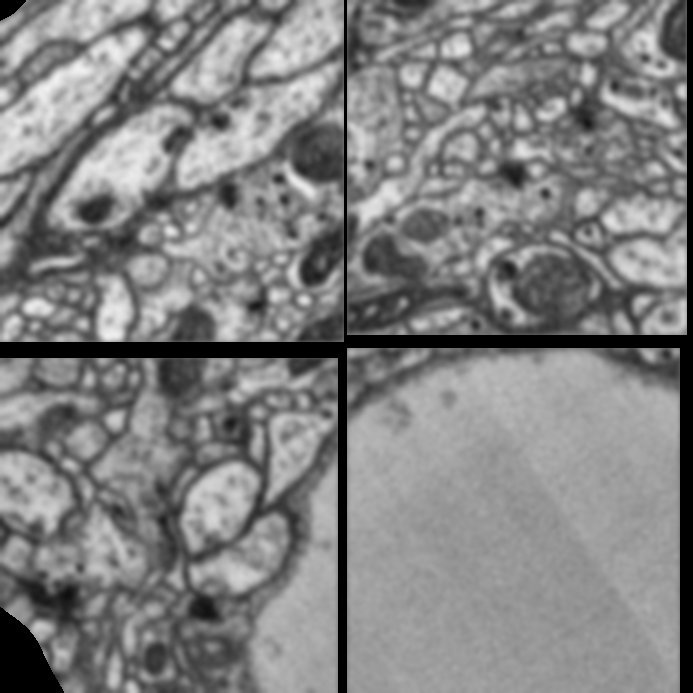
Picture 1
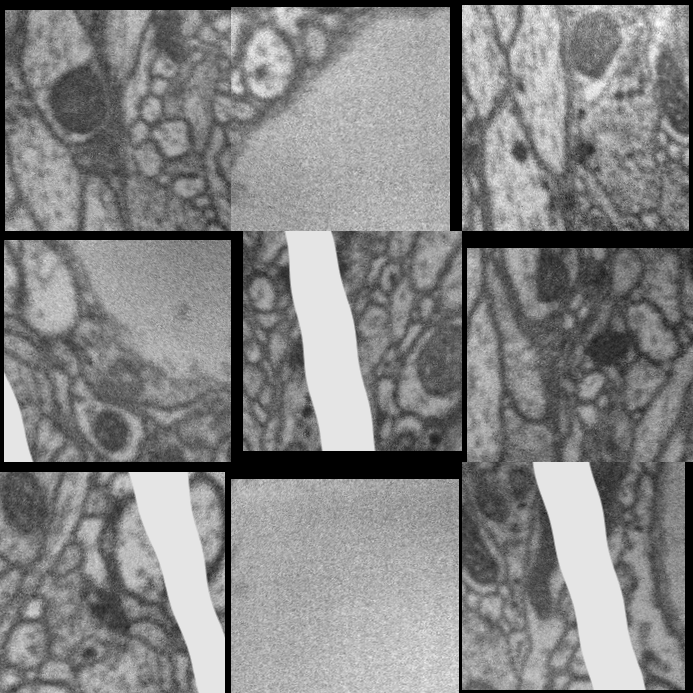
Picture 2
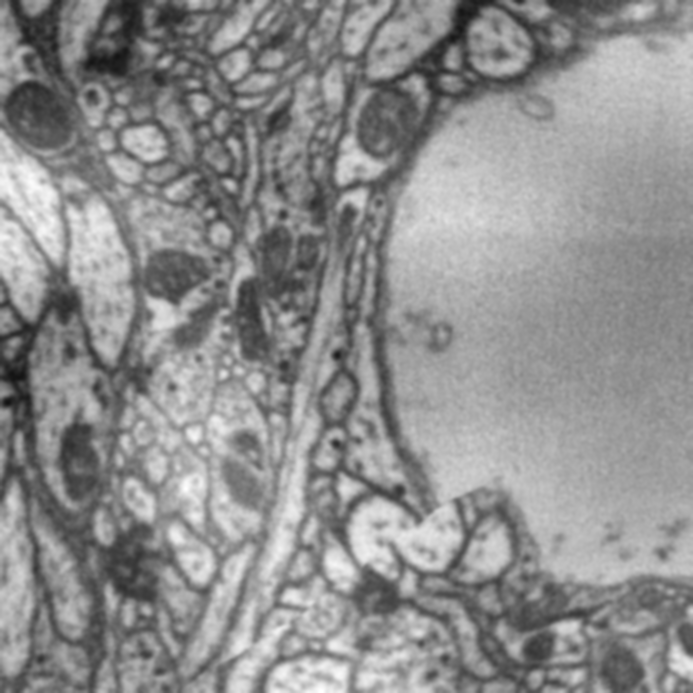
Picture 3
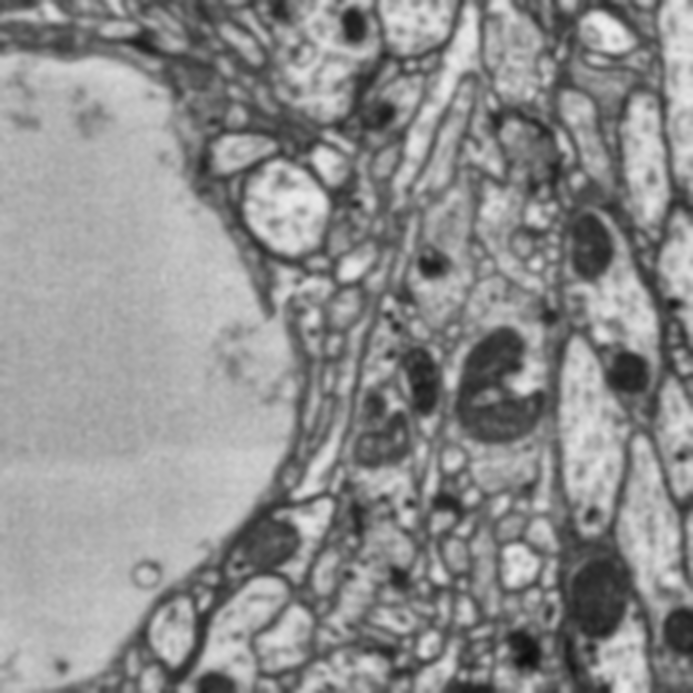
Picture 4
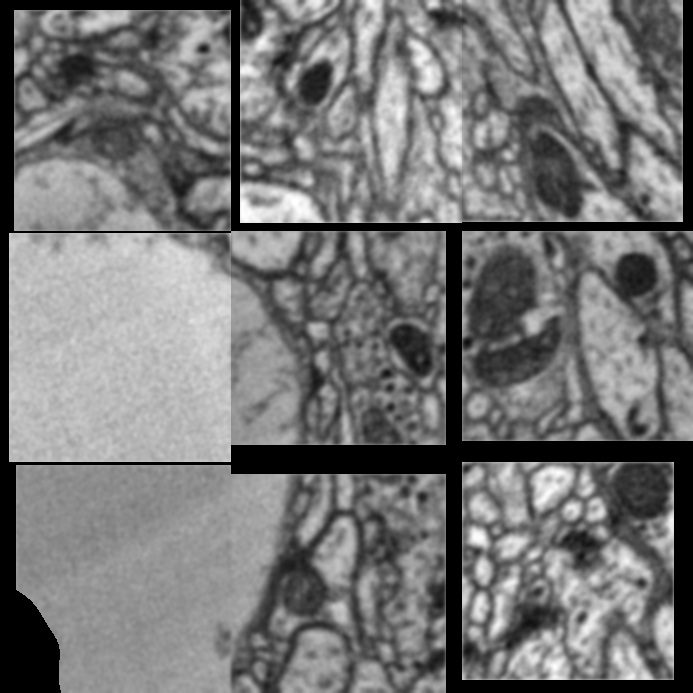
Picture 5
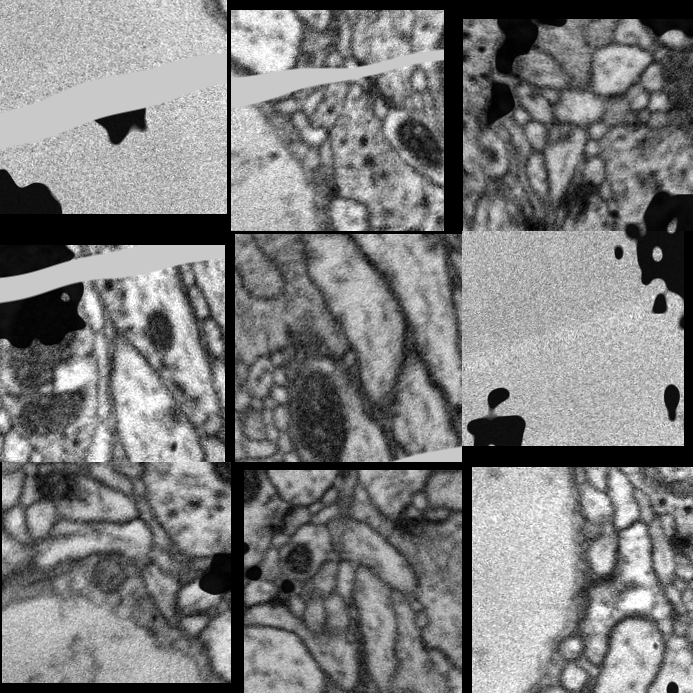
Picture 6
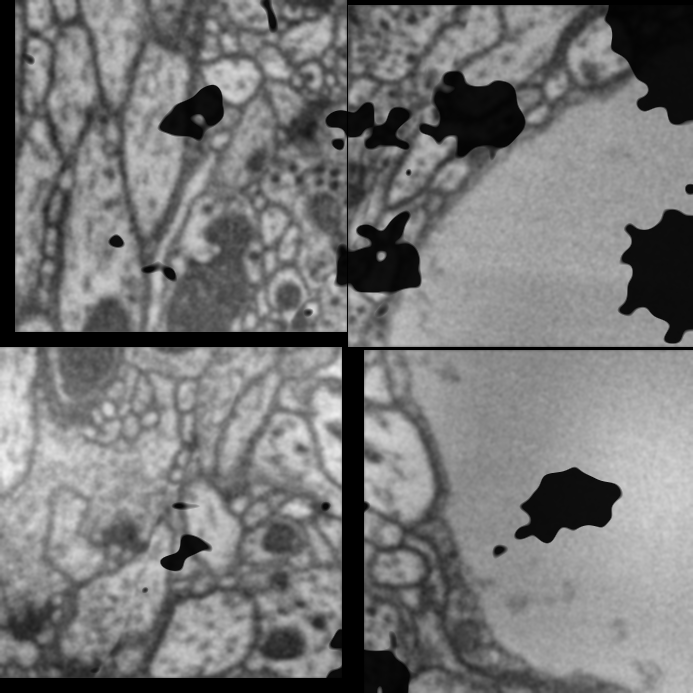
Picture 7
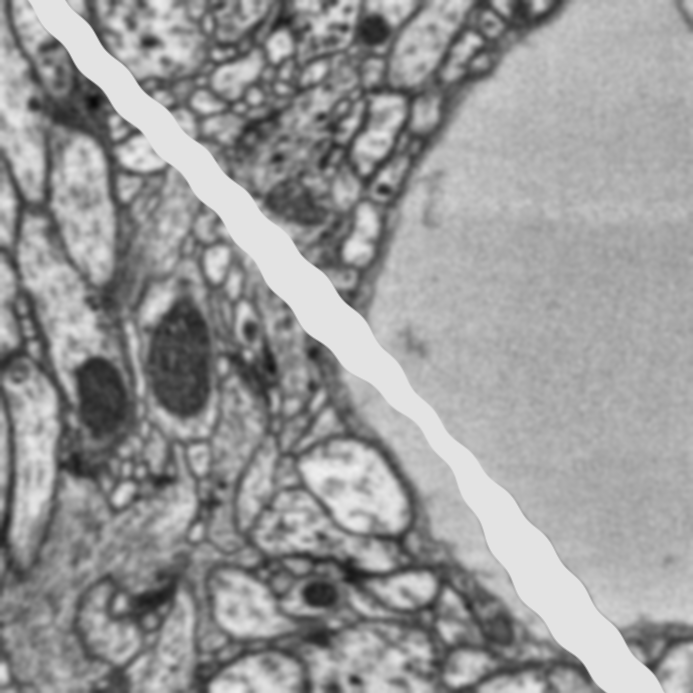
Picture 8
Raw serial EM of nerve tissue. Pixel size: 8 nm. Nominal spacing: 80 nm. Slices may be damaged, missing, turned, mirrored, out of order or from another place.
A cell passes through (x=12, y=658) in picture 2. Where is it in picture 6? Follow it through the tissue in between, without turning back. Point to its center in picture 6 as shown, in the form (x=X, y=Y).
(x=310, y=545)

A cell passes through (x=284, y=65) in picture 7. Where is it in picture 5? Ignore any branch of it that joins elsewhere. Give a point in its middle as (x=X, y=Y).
(x=506, y=547)

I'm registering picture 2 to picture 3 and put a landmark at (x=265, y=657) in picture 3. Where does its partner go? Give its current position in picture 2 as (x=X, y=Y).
(x=678, y=449)

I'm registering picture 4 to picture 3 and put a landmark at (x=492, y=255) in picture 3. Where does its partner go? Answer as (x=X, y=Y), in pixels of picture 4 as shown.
(x=183, y=426)

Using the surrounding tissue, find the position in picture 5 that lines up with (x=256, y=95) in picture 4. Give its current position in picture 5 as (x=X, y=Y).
(x=177, y=135)

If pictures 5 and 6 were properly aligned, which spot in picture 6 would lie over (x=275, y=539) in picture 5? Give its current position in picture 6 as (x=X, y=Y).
(x=567, y=554)

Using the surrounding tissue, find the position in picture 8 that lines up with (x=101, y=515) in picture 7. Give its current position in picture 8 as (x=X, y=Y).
(x=121, y=594)

